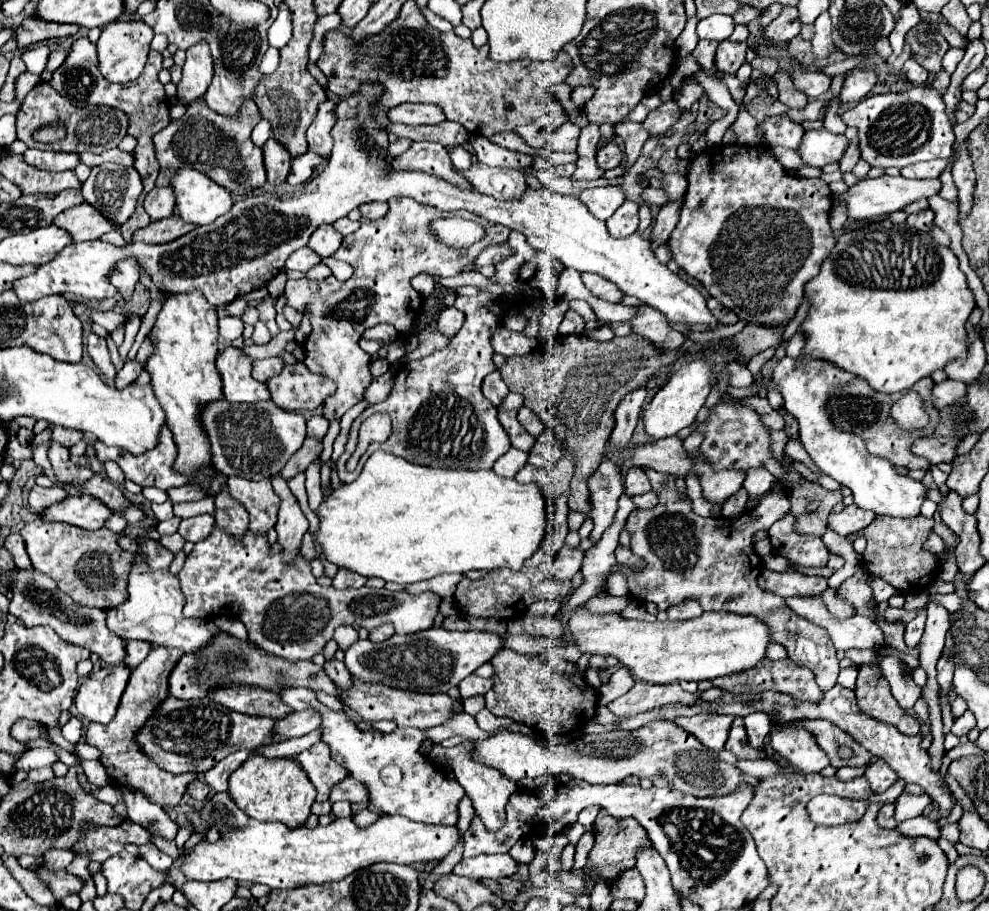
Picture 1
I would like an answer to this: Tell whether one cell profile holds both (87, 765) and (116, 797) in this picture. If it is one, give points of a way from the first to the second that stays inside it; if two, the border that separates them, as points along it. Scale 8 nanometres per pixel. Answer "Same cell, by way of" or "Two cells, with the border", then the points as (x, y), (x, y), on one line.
Two cells, with the border (78, 764), (83, 768), (87, 780), (91, 784), (95, 784), (99, 788), (104, 788), (104, 786), (111, 784)

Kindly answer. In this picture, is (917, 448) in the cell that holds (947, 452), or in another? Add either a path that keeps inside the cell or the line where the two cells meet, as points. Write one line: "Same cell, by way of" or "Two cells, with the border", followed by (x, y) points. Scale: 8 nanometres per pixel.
Same cell, by way of (932, 452)

